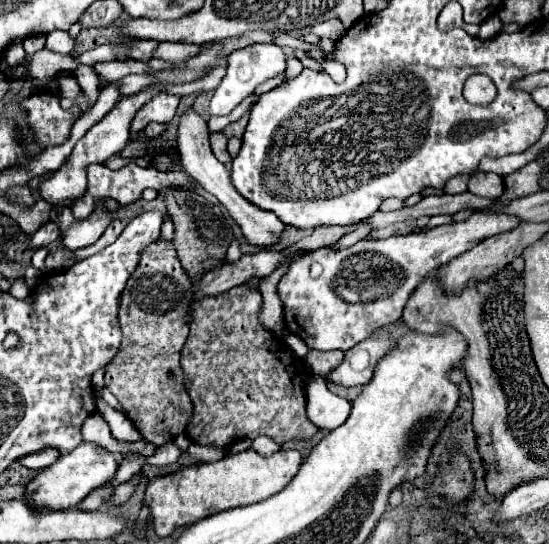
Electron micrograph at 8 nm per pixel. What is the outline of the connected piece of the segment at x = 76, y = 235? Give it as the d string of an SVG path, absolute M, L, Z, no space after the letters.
M95 200L95 212L85 218L85 220L75 220L69 208L61 208L57 206L51 214L51 220L55 220L61 228L61 236L63 236L63 244L69 250L77 250L95 244L101 234L105 232L105 228L111 222L111 212L103 210L99 206L99 200Z

